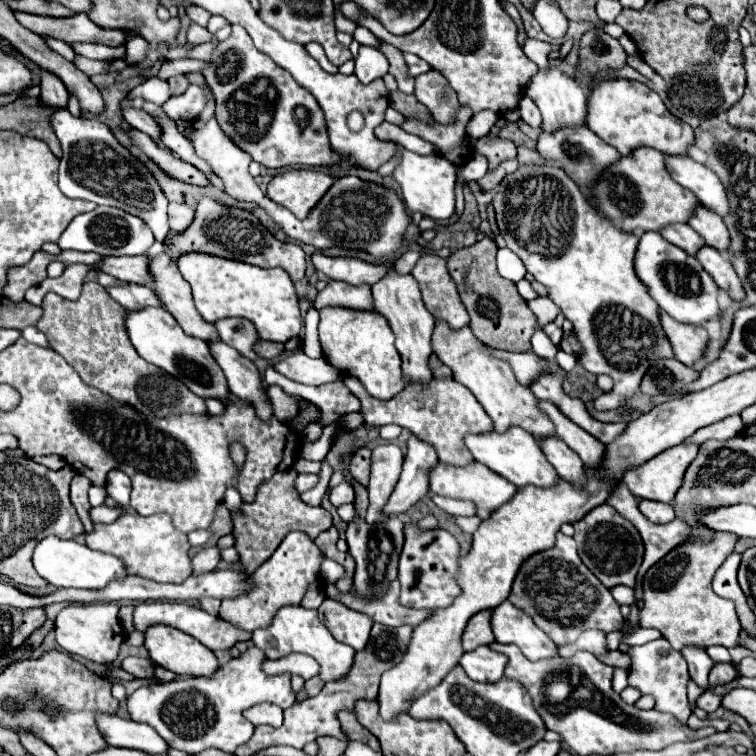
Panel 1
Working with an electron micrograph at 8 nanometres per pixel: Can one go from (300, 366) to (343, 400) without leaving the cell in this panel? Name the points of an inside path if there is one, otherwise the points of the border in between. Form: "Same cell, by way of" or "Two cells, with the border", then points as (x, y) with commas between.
Two cells, with the border (274, 367), (277, 372), (284, 374), (289, 380), (311, 386), (318, 386), (342, 379)

